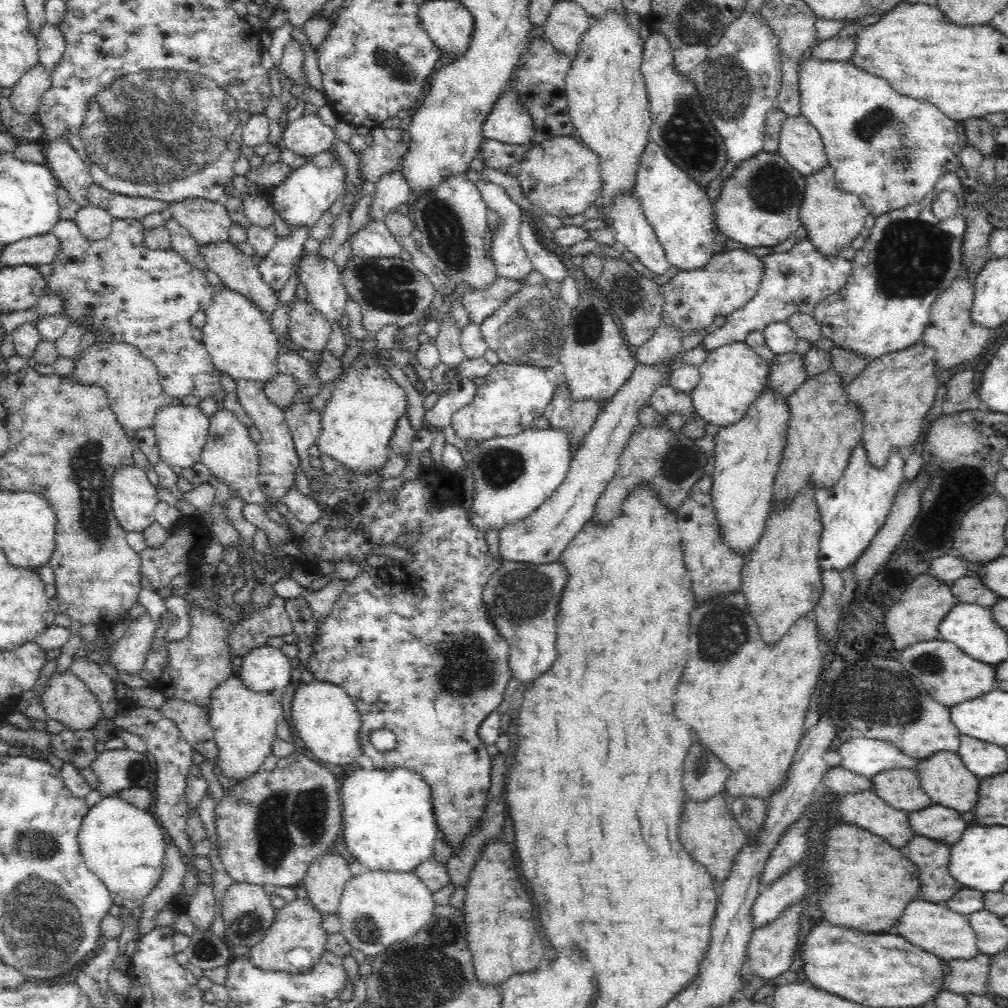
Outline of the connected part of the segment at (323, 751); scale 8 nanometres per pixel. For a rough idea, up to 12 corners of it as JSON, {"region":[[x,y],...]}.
{"region":[[296,685],[292,720],[304,746],[332,766],[363,754],[362,719],[340,686]]}

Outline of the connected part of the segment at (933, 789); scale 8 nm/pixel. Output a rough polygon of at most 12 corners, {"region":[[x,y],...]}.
{"region":[[955,752],[922,759],[916,774],[932,804],[976,808],[980,778]]}

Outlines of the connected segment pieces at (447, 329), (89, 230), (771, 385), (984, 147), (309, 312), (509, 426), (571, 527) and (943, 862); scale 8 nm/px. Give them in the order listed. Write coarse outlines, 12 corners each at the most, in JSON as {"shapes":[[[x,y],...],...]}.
{"shapes":[[[441,316],[436,349],[442,364],[458,368],[465,360],[461,332]],[[88,204],[73,220],[84,238],[102,240],[113,218]],[[802,356],[772,358],[768,388],[783,400],[806,382]],[[984,117],[961,121],[967,144],[983,158],[1004,155],[997,127]],[[292,301],[289,335],[322,353],[332,323],[308,302]],[[494,366],[451,429],[478,445],[531,428],[560,378]],[[638,365],[602,409],[564,481],[499,532],[503,562],[560,559],[591,521],[662,379]],[[916,836],[905,850],[922,898],[945,903],[965,887],[948,871],[951,851]]]}

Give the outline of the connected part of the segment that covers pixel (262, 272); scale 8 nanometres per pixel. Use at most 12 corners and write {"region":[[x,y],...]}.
{"region":[[293,228],[258,259],[261,279],[280,292],[310,228]]}

